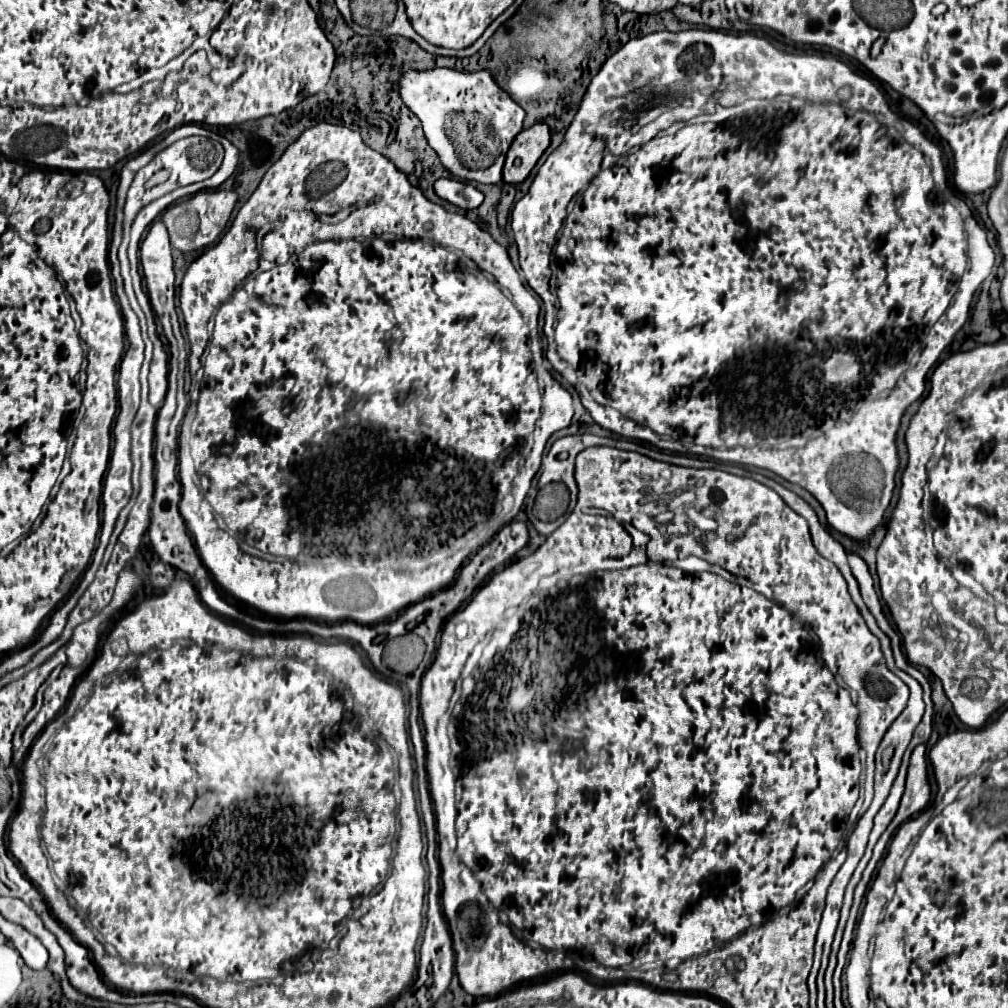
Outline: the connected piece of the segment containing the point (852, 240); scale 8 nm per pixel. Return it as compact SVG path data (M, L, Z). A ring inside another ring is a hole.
M690 29L647 34L643 38L629 40L605 60L601 70L593 76L563 144L549 154L529 192L511 212L520 274L541 296L545 306L545 332L549 340L547 360L579 392L583 406L601 428L677 454L707 456L719 462L771 470L787 482L799 484L811 492L827 512L829 524L855 540L867 538L881 522L883 512L890 504L895 488L895 472L899 468L895 438L901 418L905 410L921 398L929 368L967 322L971 298L995 265L995 252L987 242L986 231L979 226L965 201L955 195L946 183L948 178L941 149L929 142L915 126L909 126L907 130L907 140L913 142L911 146L893 126L881 124L884 119L888 121L884 117L888 113L893 112L878 84L856 74L835 56L785 52L767 37L750 32L733 34L712 29ZM843 88L849 88L847 100L839 98L839 90ZM773 110L777 110L781 118L793 120L787 126L781 126L779 134L767 134L765 138L769 138L769 142L717 142L717 138L729 138L725 120L749 112L753 112L753 118L773 118Z

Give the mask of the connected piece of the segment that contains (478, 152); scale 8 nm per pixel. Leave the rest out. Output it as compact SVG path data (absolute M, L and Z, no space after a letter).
M451 68L407 70L407 72L401 72L397 86L399 86L399 96L403 104L421 120L429 146L439 154L441 164L455 178L465 182L479 182L479 184L503 182L501 170L503 170L505 154L511 142L515 140L515 136L523 130L525 110L495 82L489 70L477 70L477 72L459 72Z

